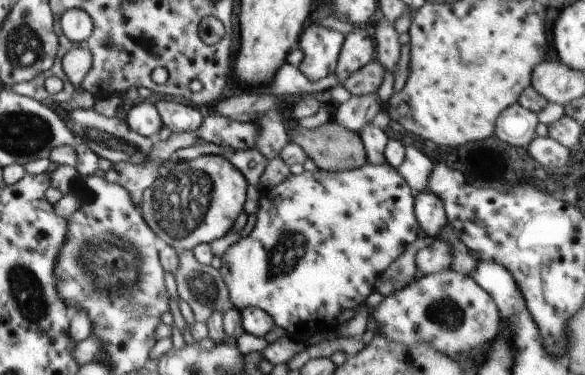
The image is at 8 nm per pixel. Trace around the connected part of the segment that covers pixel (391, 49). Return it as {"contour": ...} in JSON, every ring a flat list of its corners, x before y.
{"contour":[[384,19,374,25,376,37,376,57,386,70,394,75,400,60,401,44,398,42,399,33,394,26]]}

